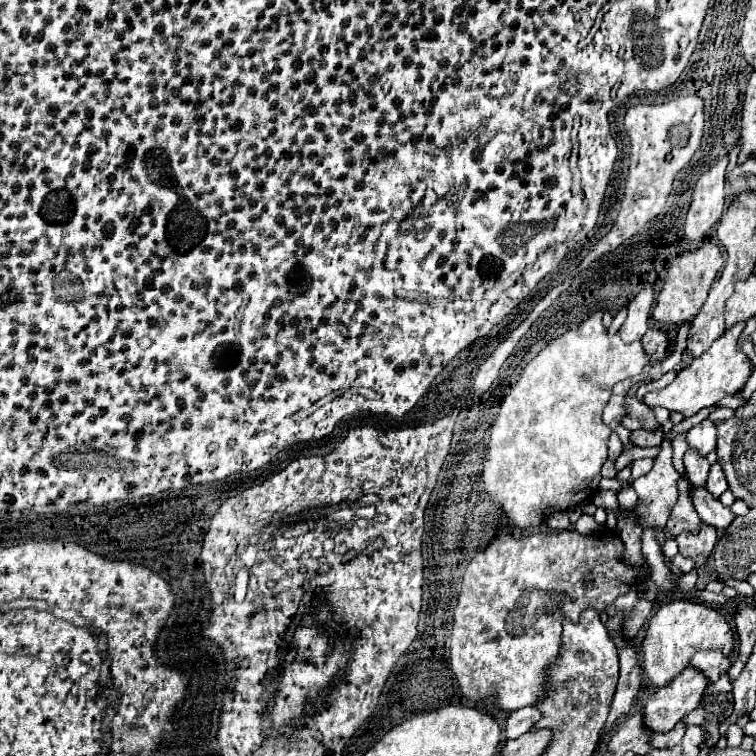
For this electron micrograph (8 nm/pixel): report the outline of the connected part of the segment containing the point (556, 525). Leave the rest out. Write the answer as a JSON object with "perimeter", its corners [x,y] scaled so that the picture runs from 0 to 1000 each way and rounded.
{"perimeter":[[[747,676],[734,677],[726,684],[725,694],[731,700],[747,701],[755,697],[751,679]]]}

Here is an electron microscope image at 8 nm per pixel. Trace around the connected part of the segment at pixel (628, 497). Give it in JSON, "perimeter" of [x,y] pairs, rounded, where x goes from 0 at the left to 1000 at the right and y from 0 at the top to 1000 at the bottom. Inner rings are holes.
{"perimeter":[[[836,643],[820,649],[817,652],[817,664],[820,668],[821,679],[832,679],[843,665],[843,652]]]}

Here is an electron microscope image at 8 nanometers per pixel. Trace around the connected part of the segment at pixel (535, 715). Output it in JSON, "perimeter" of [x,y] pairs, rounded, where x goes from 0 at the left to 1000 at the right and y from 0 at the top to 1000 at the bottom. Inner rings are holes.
{"perimeter":[[[708,933],[702,935],[694,935],[694,938],[687,938],[687,940],[679,940],[668,956],[668,972],[671,978],[681,978],[684,972],[692,972],[697,970],[713,951],[716,951],[716,940],[708,938]]]}

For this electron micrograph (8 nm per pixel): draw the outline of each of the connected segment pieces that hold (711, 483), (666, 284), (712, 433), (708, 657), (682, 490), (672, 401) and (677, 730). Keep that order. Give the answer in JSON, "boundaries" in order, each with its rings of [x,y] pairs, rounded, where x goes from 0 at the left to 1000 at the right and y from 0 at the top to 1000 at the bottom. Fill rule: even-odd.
{"boundaries":[[[[943,612],[940,615],[940,623],[938,623],[938,634],[935,634],[935,649],[951,660],[959,649],[962,649],[962,636],[959,636],[959,626],[954,620],[951,612]]],[[[938,316],[922,332],[906,335],[903,340],[898,340],[885,353],[877,369],[877,380],[869,390],[869,403],[864,406],[864,422],[880,433],[888,433],[888,430],[898,433],[903,425],[914,425],[922,417],[922,411],[930,406],[935,388],[940,382],[940,374],[954,358],[954,353],[956,353],[954,329]]],[[[933,554],[925,562],[919,562],[917,567],[911,567],[906,573],[909,578],[909,589],[914,597],[922,597],[927,604],[933,604],[938,597],[946,594],[946,583],[948,583],[948,570],[943,557]]],[[[922,861],[914,872],[914,880],[919,880],[919,885],[930,888],[938,896],[938,901],[946,903],[946,898],[951,898],[964,888],[970,872],[956,866],[954,861]]],[[[901,631],[898,634],[898,663],[896,668],[890,671],[888,681],[885,681],[885,689],[882,689],[882,697],[888,700],[890,708],[898,708],[901,702],[914,702],[914,705],[922,705],[925,697],[927,697],[927,687],[919,676],[919,668],[917,668],[917,660],[914,660],[914,649],[917,649],[917,642],[911,634]]],[[[985,425],[972,427],[967,435],[962,435],[930,470],[919,472],[917,480],[911,485],[906,485],[888,509],[872,515],[872,517],[861,517],[853,522],[853,533],[866,538],[880,538],[882,544],[898,544],[898,546],[909,546],[909,552],[919,549],[925,541],[946,536],[948,530],[954,530],[962,522],[975,522],[988,501],[996,493],[993,478],[988,475],[988,470],[980,464],[980,459],[975,456],[975,448],[980,443],[980,438],[985,435]]],[[[896,956],[888,967],[882,967],[882,970],[866,970],[864,972],[864,978],[861,978],[861,985],[864,988],[872,988],[872,991],[877,991],[877,988],[890,988],[893,983],[898,983],[901,978],[903,978],[903,970],[906,970],[906,956]]]]}

